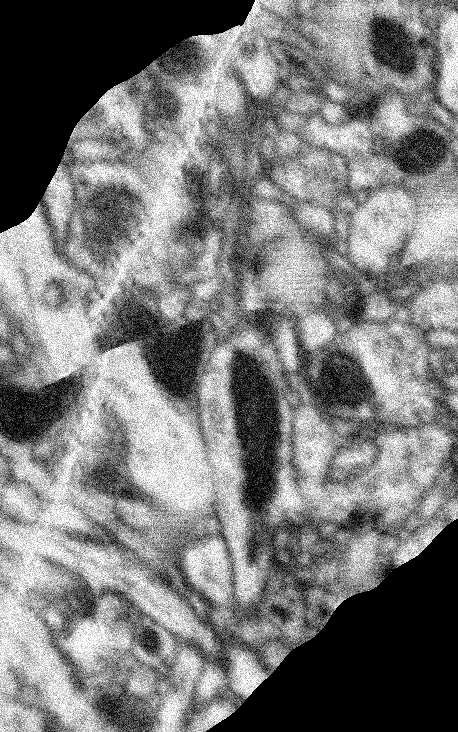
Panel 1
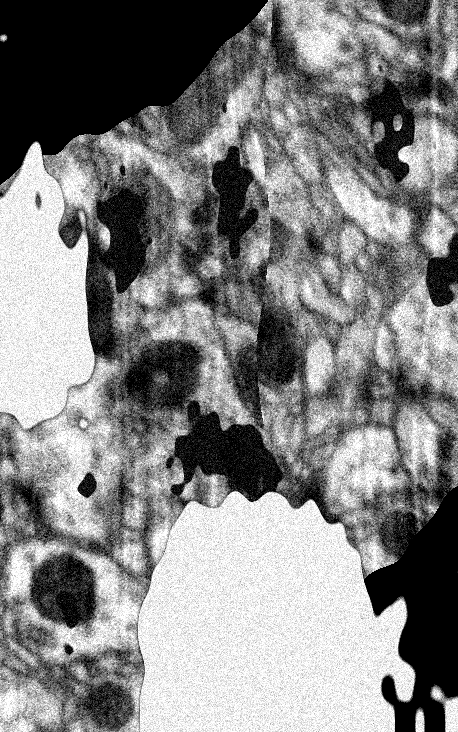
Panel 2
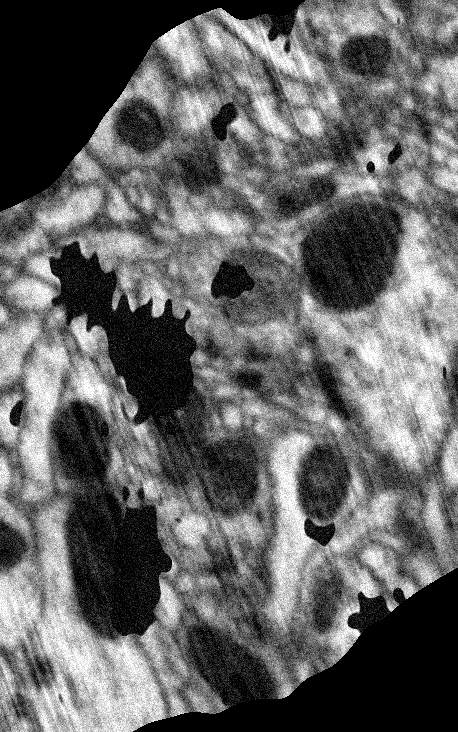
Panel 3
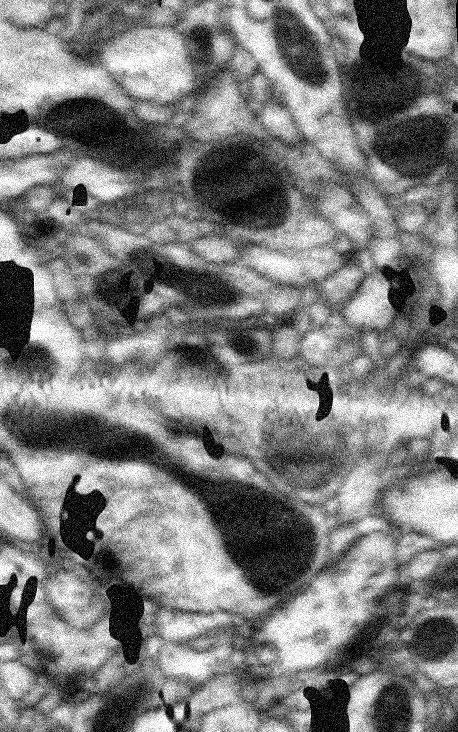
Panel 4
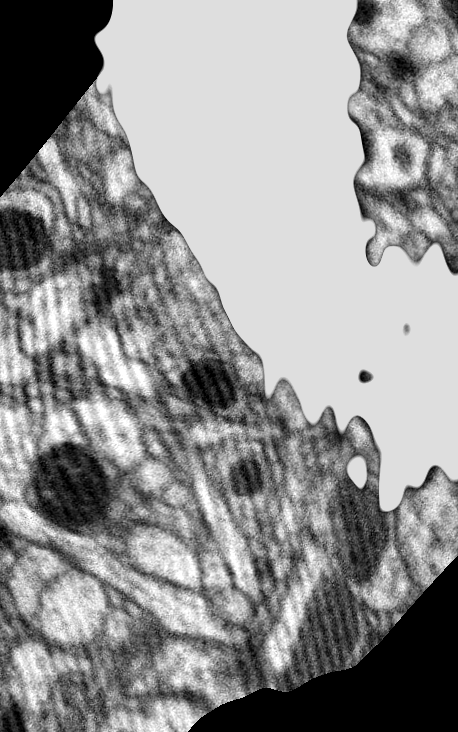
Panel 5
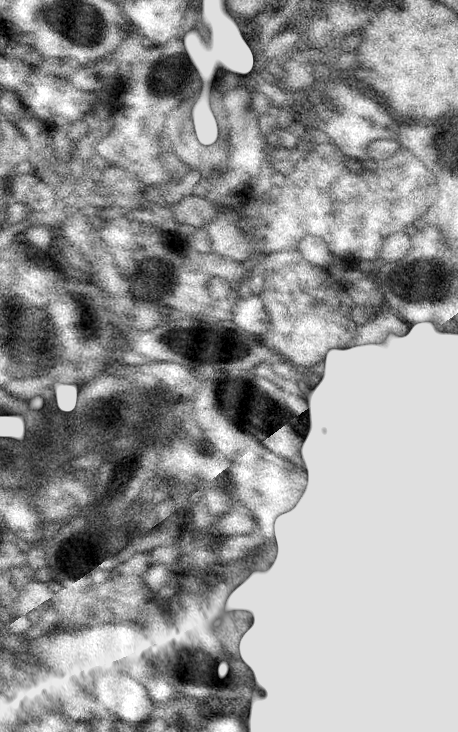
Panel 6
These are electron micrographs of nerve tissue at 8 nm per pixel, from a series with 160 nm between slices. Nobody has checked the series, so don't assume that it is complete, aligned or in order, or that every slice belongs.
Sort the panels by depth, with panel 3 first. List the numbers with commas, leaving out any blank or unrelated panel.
3, 4, 5, 2, 6, 1

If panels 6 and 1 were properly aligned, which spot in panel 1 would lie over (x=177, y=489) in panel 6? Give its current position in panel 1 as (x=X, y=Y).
(x=139, y=408)

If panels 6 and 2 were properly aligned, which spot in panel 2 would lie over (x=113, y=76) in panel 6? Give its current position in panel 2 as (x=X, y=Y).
(x=389, y=69)

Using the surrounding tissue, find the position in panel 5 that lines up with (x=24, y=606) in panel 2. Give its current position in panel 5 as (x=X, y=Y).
(x=395, y=130)

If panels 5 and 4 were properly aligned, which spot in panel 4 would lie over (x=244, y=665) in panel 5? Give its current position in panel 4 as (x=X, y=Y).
(x=0, y=153)

